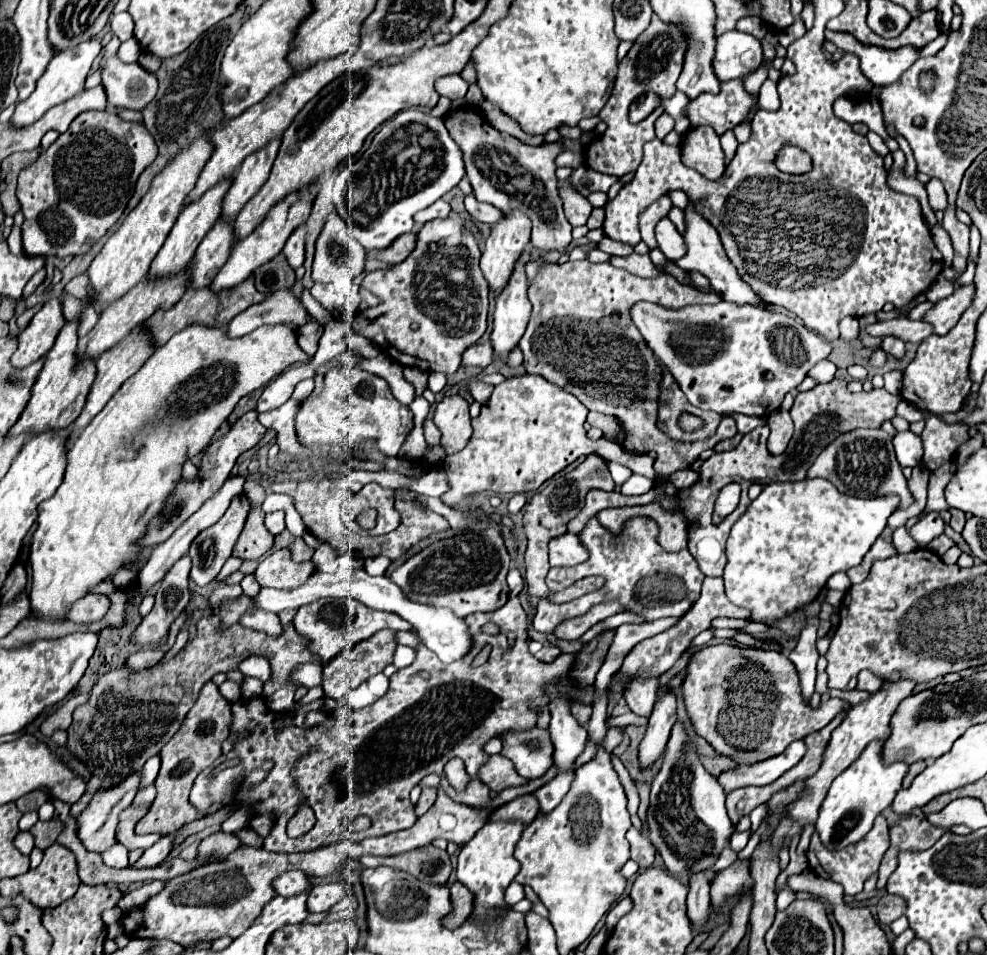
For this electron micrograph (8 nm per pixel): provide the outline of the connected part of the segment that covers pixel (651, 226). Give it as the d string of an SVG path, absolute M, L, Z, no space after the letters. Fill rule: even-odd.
M659 198L657 202L653 202L651 208L647 208L645 214L641 214L641 236L649 249L658 247L658 244L655 244L655 224L669 214L671 206L673 202L669 198Z

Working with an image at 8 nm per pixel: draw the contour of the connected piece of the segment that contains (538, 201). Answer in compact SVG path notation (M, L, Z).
M461 106L445 116L445 126L451 138L461 146L465 170L473 186L473 194L479 202L489 202L501 212L519 210L533 222L531 244L541 252L563 252L571 242L573 226L563 214L563 204L557 190L555 156L563 150L581 153L579 140L563 138L559 142L547 142L541 146L529 146L519 138L503 134L485 122L477 106Z

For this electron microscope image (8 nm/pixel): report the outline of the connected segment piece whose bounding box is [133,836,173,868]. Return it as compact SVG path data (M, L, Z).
M163 836L157 844L147 848L145 854L133 866L135 868L153 868L155 864L161 864L165 860L165 856L169 854L171 844L173 844L173 836Z

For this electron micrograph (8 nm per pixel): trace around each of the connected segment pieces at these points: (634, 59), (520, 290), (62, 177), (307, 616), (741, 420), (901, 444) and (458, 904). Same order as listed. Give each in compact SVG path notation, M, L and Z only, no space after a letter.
M657 16L651 18L649 28L633 42L629 54L619 62L619 74L615 80L615 88L603 110L599 112L599 118L607 124L607 130L597 136L591 144L585 146L585 164L597 172L603 174L615 174L623 176L627 172L637 170L643 156L643 144L655 138L655 120L665 112L663 108L655 108L645 120L631 124L629 122L629 106L643 96L645 92L655 92L659 98L671 98L677 88L675 82L679 78L681 66L683 66L683 54L685 54L685 40L677 26L661 22Z
M525 250L519 262L515 264L509 284L497 296L491 344L495 354L501 358L505 358L519 344L519 338L523 336L529 322L531 304L527 300L527 278L523 268L527 260L529 260L529 252Z
M83 112L79 114L67 132L63 132L43 156L19 174L17 198L21 212L25 214L23 224L23 250L31 256L77 256L91 250L91 246L107 234L107 230L121 218L129 198L133 196L139 174L155 160L157 146L153 136L143 124L125 122L115 112Z
M321 598L307 606L299 606L293 618L293 624L299 634L311 638L309 648L315 654L319 654L323 662L331 660L341 650L351 648L353 644L369 638L377 630L383 630L383 628L411 630L411 624L399 618L397 614L387 614L385 610L371 610L369 606L363 606L359 604L359 600L353 600L353 598Z
M731 414L731 418L737 422L737 430L741 434L751 432L755 426L767 424L767 416L745 416L745 414Z
M911 430L897 432L897 436L893 438L893 446L895 446L897 460L903 468L921 464L921 458L923 458L923 440L921 440L921 436L913 434Z
M455 882L455 884L451 884L451 904L453 904L453 918L457 920L457 922L447 922L447 920L443 920L443 924L447 926L447 928L459 928L467 918L469 918L469 914L471 914L471 906L473 906L473 896L471 896L471 892L461 884L461 882Z

